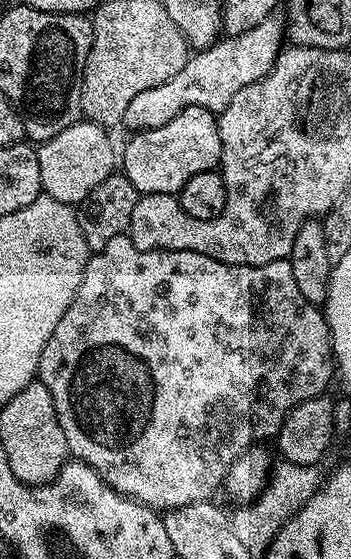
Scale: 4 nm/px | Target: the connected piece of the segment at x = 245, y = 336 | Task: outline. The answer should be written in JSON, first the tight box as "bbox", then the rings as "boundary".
{"bbox":[36,235,334,510],"boundary":[[[124,235],[111,238],[111,242],[94,251],[85,263],[79,290],[74,292],[73,301],[43,346],[36,379],[51,394],[57,421],[59,426],[63,426],[63,438],[67,438],[72,459],[91,466],[103,482],[130,500],[138,500],[154,510],[168,510],[204,500],[212,501],[225,481],[231,462],[248,448],[265,442],[261,440],[272,441],[290,410],[302,400],[322,395],[329,379],[332,381],[334,376],[332,338],[324,311],[303,298],[295,283],[295,274],[291,274],[288,259],[267,262],[263,266],[224,264],[215,258],[207,258],[207,254],[195,254],[191,250],[139,250],[128,235]]]}

